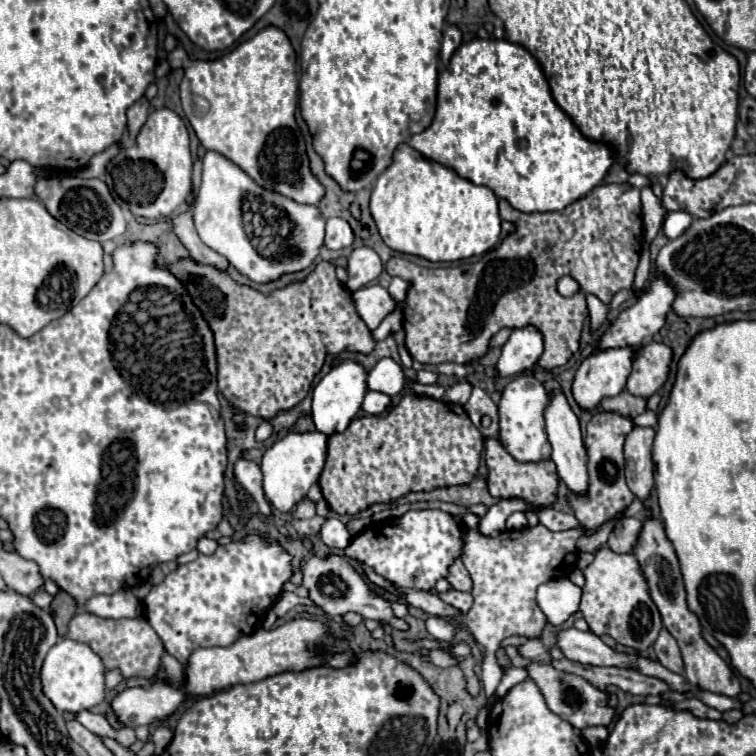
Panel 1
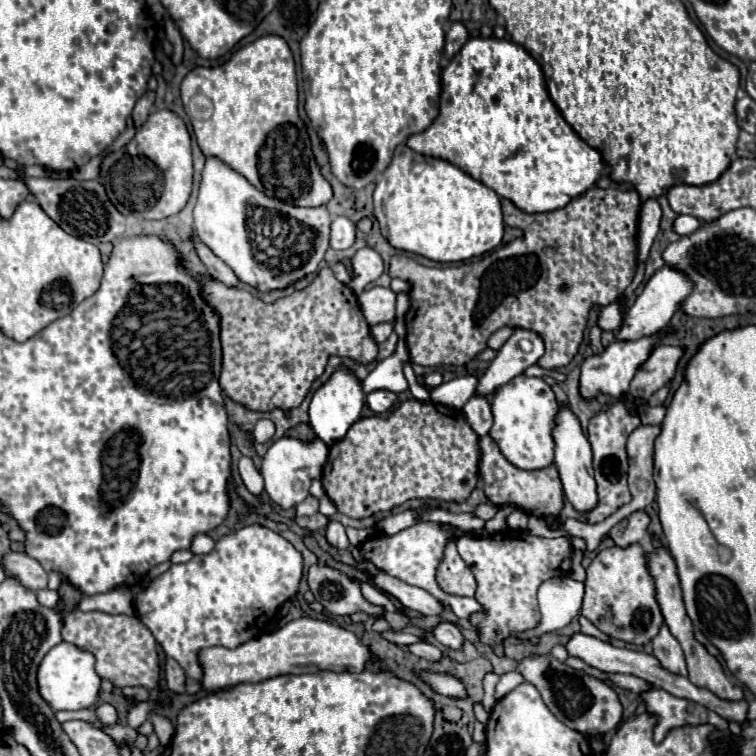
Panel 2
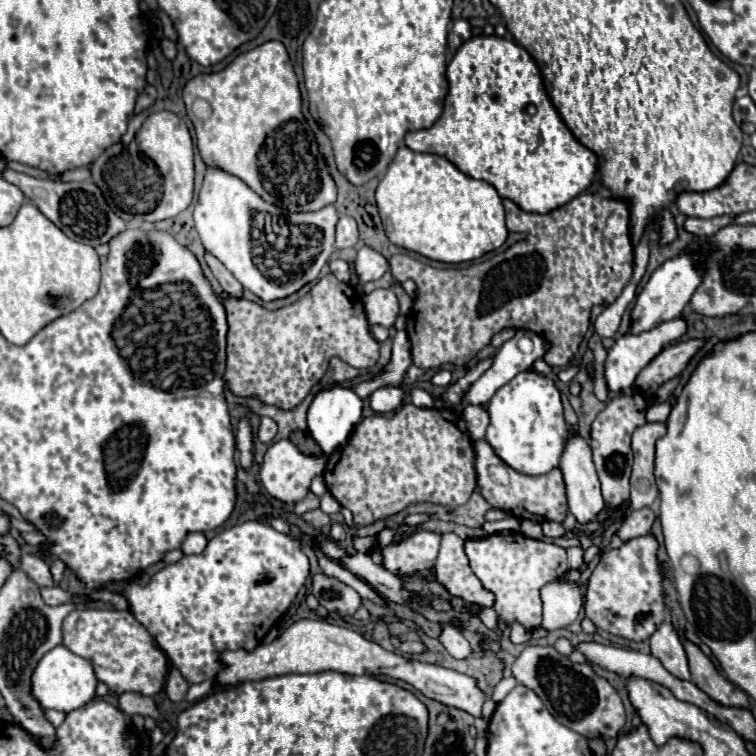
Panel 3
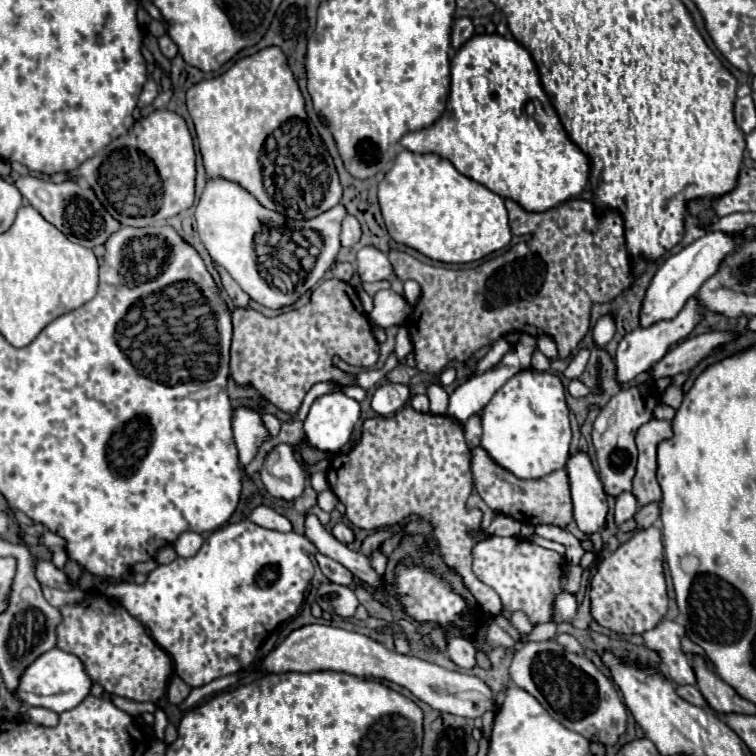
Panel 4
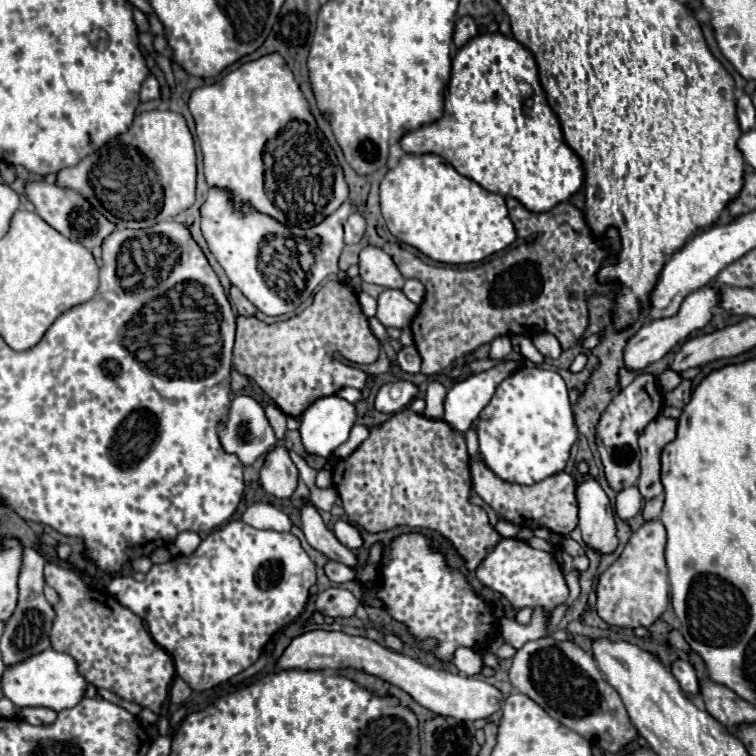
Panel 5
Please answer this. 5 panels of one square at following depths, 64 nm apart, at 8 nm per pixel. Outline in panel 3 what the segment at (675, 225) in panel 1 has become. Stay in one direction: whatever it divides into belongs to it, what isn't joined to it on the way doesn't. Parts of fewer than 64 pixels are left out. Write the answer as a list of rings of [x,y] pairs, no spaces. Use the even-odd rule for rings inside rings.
[[[716,216],[716,218],[710,218],[710,220],[702,220],[702,218],[686,218],[684,220],[684,230],[690,232],[690,234],[696,234],[696,236],[710,236],[714,234],[716,230],[720,230],[722,226],[734,222],[732,216]]]

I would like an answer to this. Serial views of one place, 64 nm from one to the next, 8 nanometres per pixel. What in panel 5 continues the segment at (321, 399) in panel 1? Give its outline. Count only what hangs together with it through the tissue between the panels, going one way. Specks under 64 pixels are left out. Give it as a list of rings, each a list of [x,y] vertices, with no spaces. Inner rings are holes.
[[[332,394],[316,398],[302,414],[300,434],[306,452],[328,458],[350,436],[356,420],[352,402]]]

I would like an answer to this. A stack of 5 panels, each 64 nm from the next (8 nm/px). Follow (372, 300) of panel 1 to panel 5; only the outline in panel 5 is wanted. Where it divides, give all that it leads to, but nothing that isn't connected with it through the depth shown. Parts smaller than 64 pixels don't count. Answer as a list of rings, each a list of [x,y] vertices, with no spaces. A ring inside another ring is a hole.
[[[384,290],[378,296],[376,318],[386,328],[404,328],[416,316],[418,306],[410,302],[402,290]]]

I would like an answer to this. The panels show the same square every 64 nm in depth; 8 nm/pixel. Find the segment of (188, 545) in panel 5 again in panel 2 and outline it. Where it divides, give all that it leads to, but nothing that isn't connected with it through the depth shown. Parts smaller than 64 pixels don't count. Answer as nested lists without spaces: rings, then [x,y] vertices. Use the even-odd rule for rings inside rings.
[[[198,534],[194,540],[192,540],[192,552],[194,554],[206,554],[206,552],[210,552],[212,550],[212,546],[214,546],[214,540],[210,538],[210,536],[206,536],[206,534]]]

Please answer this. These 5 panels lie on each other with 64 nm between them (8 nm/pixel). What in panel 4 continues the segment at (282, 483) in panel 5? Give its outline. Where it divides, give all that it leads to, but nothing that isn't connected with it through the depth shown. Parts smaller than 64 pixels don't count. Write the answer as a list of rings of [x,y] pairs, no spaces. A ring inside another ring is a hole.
[[[278,444],[274,446],[260,470],[260,478],[264,488],[274,496],[282,500],[296,500],[302,496],[308,476],[304,466],[296,460],[294,448],[290,444]]]

